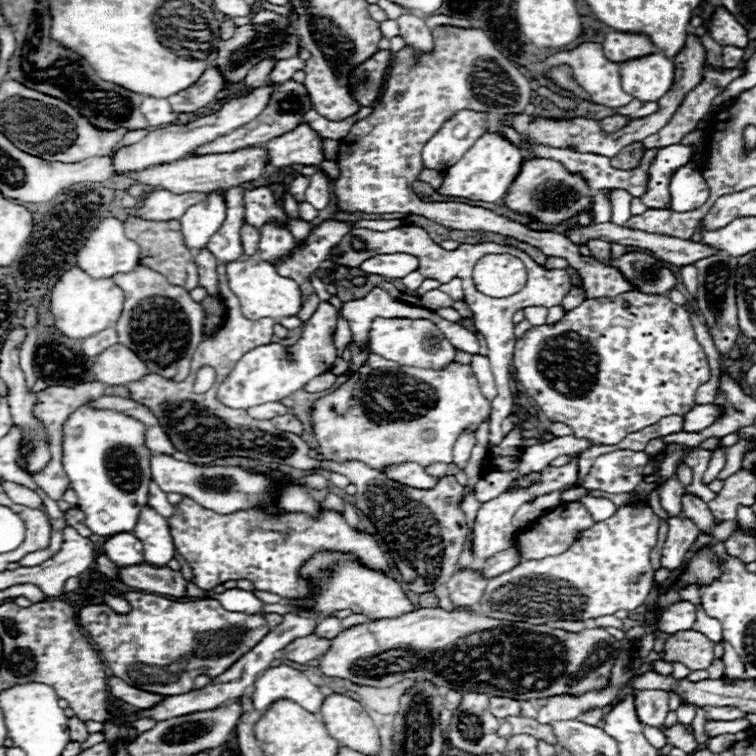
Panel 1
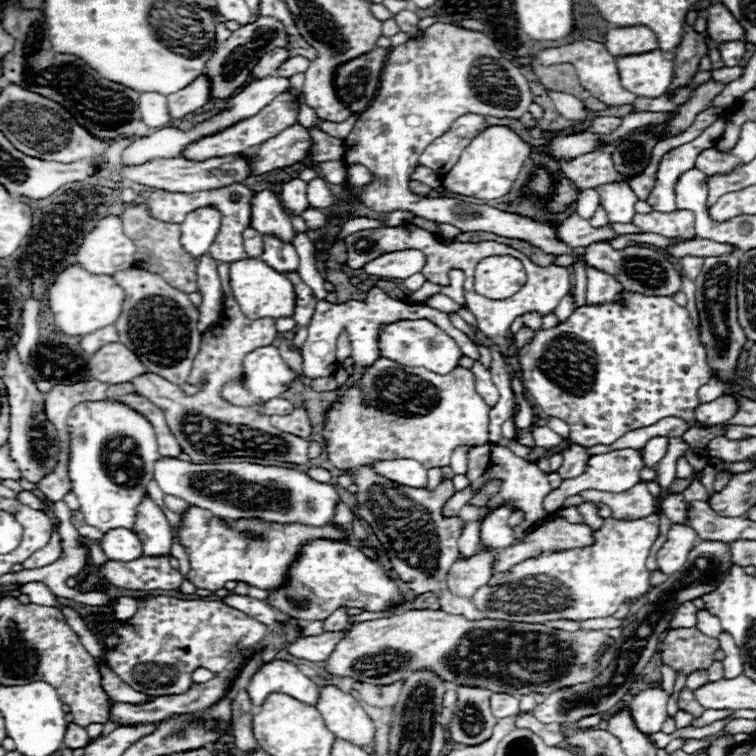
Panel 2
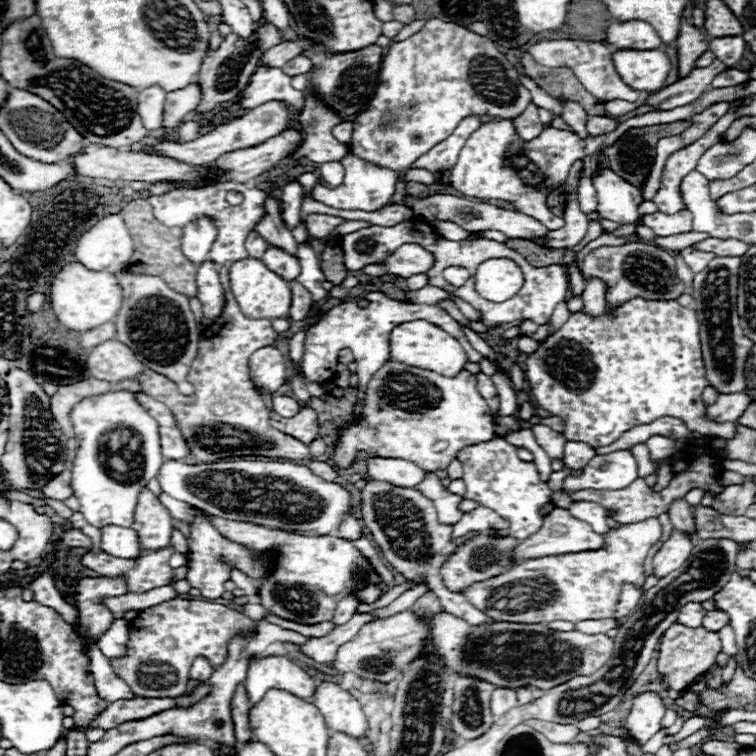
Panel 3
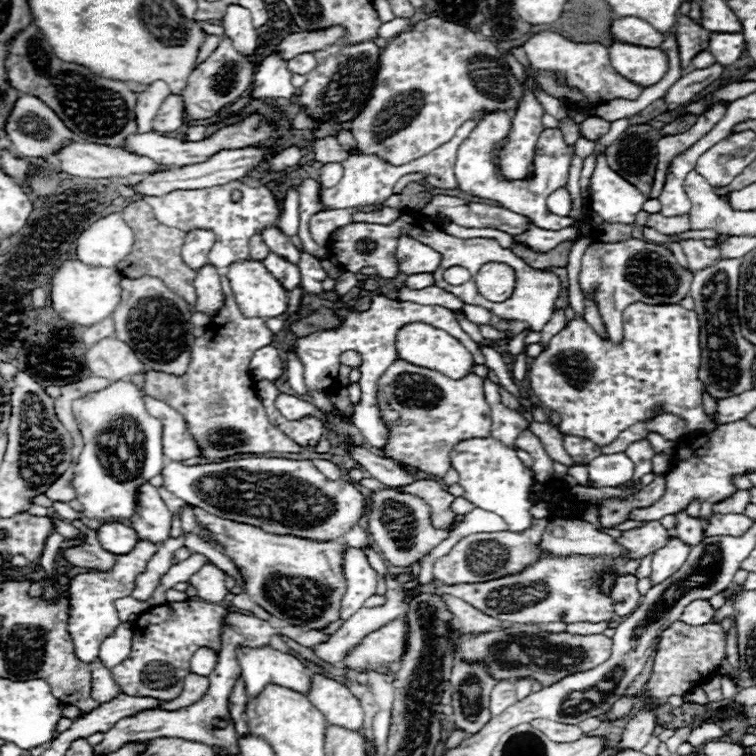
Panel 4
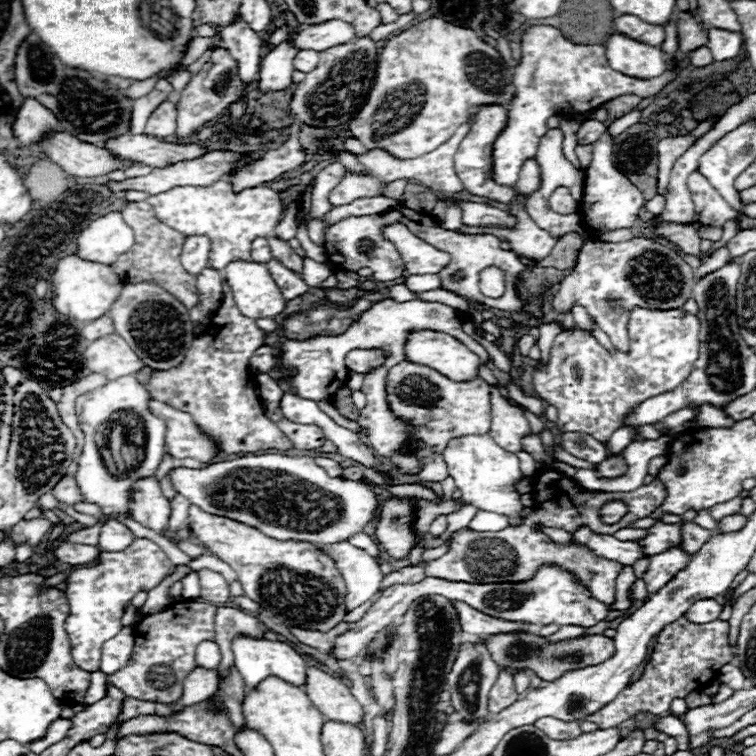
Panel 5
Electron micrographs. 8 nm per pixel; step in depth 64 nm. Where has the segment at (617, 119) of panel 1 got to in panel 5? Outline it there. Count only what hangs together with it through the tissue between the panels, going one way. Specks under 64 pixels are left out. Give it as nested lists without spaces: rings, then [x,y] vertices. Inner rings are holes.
[[[586,120],[586,122],[582,122],[580,130],[576,132],[576,140],[578,140],[578,144],[592,144],[604,132],[606,132],[606,126],[602,122],[598,122],[598,120]]]

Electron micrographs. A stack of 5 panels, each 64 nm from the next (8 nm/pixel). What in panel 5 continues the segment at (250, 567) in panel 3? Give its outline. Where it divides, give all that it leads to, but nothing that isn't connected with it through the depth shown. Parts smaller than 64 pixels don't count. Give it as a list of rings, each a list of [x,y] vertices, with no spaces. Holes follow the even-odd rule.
[[[200,570],[200,598],[204,602],[212,602],[212,604],[224,604],[228,601],[230,596],[230,589],[228,583],[222,574],[212,572],[212,570]]]

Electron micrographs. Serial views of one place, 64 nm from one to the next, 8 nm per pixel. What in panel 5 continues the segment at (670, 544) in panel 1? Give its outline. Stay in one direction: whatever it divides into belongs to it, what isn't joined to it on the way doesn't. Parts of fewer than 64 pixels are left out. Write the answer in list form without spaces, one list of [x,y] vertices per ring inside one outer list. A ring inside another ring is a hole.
[[[676,546],[676,550],[666,550],[662,554],[650,556],[650,566],[642,576],[642,580],[646,582],[648,594],[654,594],[662,586],[666,586],[666,582],[670,582],[670,578],[674,578],[680,570],[686,568],[688,560],[690,560],[690,556],[680,546]]]

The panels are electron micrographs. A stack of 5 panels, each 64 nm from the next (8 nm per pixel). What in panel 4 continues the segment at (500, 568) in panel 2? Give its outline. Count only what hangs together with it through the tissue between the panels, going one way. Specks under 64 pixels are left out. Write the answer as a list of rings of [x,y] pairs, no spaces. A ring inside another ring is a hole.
[[[554,520],[544,530],[542,548],[556,554],[588,554],[588,556],[610,556],[618,558],[628,550],[604,532],[598,532],[590,522],[584,520]]]

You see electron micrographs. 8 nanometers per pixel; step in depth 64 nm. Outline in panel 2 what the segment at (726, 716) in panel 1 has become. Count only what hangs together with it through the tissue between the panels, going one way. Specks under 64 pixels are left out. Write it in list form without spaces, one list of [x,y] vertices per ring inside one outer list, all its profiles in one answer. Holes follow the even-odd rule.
[[[706,710],[700,718],[694,718],[694,720],[690,722],[690,726],[702,728],[702,726],[708,726],[708,724],[712,724],[712,722],[716,722],[716,720],[722,720],[722,718],[730,716],[730,714],[732,714],[730,710]]]

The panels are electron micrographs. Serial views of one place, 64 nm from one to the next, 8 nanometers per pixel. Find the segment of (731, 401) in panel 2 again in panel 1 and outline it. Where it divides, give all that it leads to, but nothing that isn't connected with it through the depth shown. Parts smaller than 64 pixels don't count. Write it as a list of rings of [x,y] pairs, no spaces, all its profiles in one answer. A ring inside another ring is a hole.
[[[702,404],[694,406],[690,414],[684,418],[684,432],[700,432],[714,424],[722,416],[722,408],[716,404]]]

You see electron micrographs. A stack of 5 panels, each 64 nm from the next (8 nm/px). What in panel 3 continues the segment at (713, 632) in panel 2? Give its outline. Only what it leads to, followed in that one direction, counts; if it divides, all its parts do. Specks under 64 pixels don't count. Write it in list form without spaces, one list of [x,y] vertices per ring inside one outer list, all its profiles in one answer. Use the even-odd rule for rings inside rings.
[[[717,610],[708,611],[704,617],[702,626],[707,630],[717,632],[727,624],[728,620],[729,616],[726,612]]]

